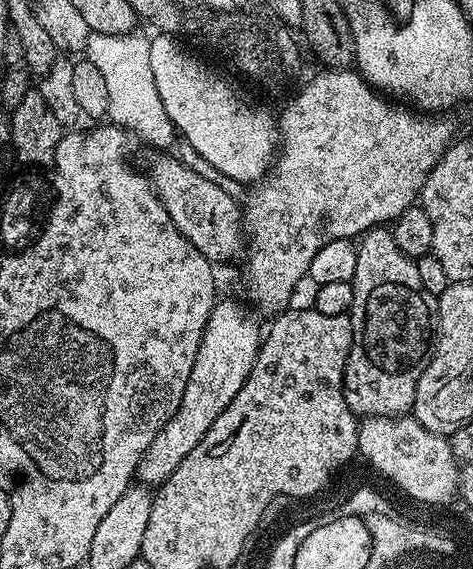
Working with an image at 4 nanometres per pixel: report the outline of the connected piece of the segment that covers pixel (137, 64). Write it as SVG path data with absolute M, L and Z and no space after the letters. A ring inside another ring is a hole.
M141 31L124 35L100 35L91 33L84 50L85 60L96 63L104 84L108 86L109 120L127 129L132 135L143 137L154 151L166 151L175 144L176 130L164 103L160 103L160 91L156 91L156 79L152 79L152 63L148 60L150 37Z

